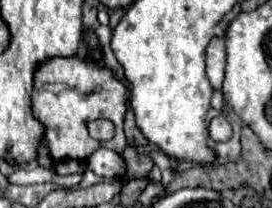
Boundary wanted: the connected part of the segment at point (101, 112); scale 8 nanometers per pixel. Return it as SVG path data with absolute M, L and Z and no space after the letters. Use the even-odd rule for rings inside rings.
M58 57L42 63L34 79L32 111L34 111L34 117L46 127L44 143L48 145L52 159L86 161L88 153L92 153L92 149L98 149L98 147L108 147L116 153L122 153L126 149L124 95L126 95L126 87L104 65L92 63L88 59L80 61L78 57L68 57L68 59ZM94 119L110 119L114 123L114 137L110 141L96 141L88 135L86 123Z

